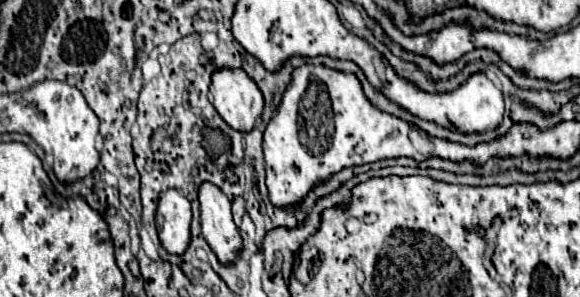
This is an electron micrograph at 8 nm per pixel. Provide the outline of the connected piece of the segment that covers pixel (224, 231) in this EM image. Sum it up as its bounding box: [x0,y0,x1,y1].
[198,182,242,264]

